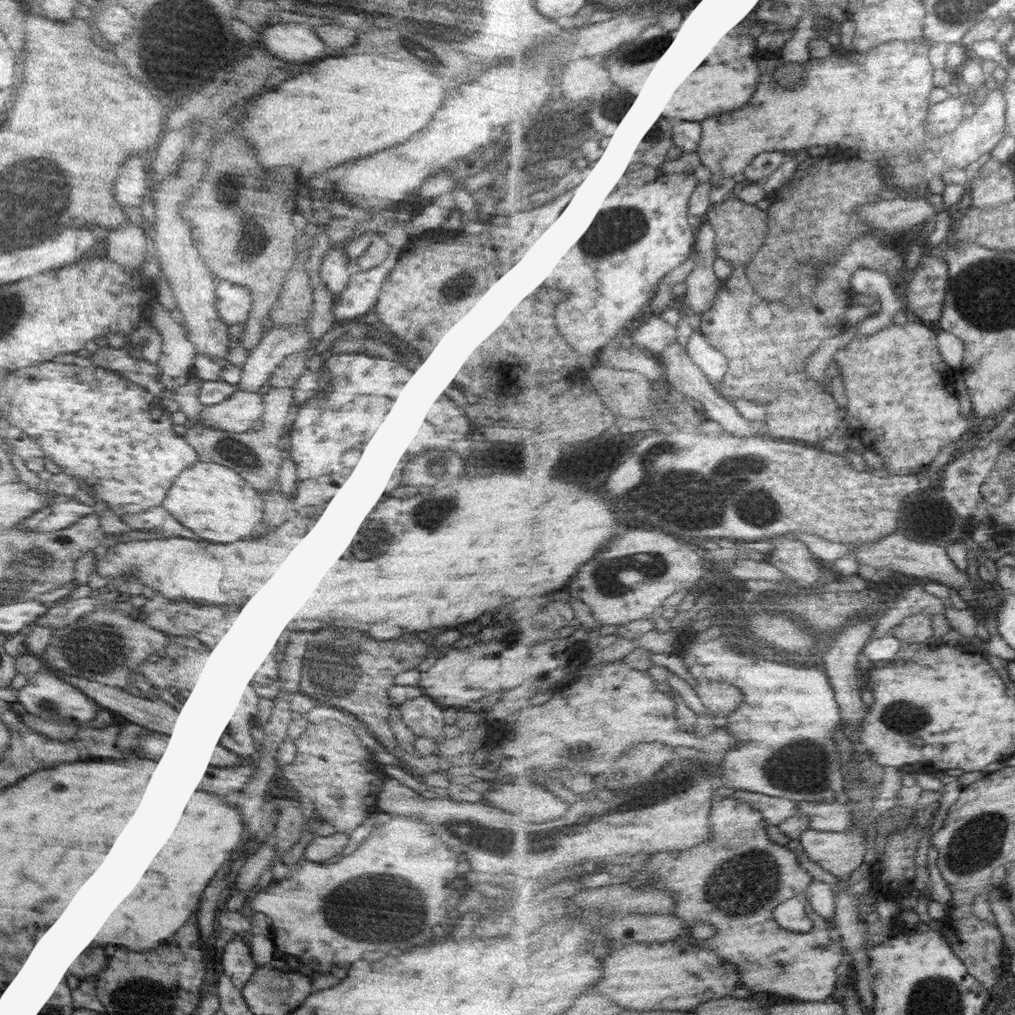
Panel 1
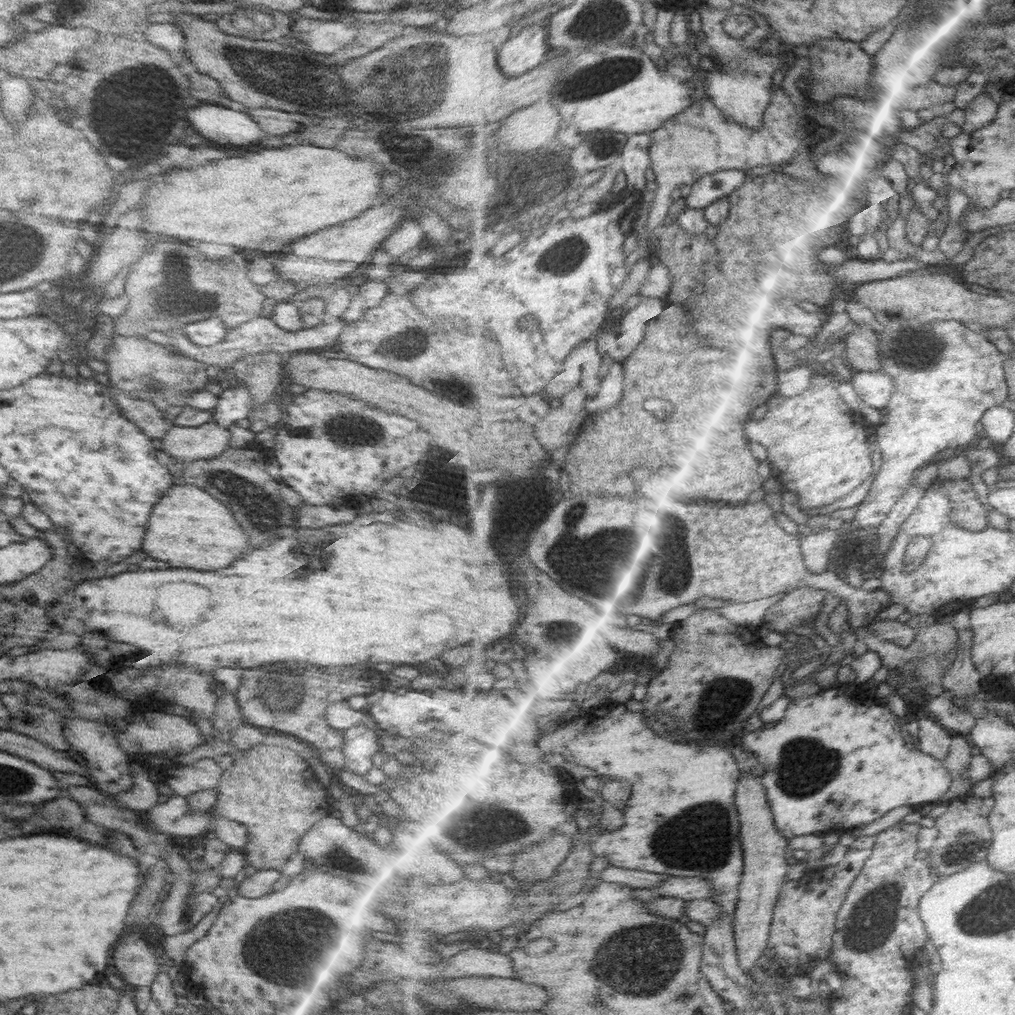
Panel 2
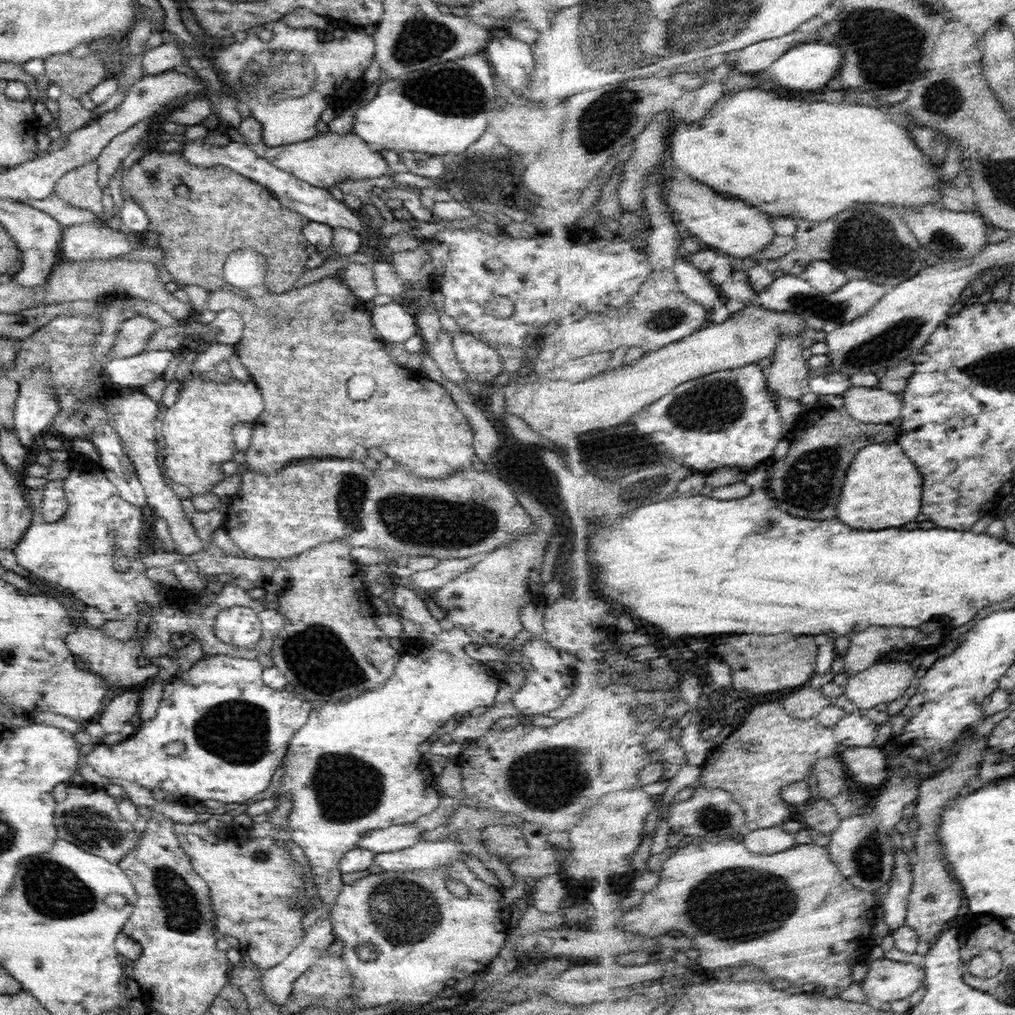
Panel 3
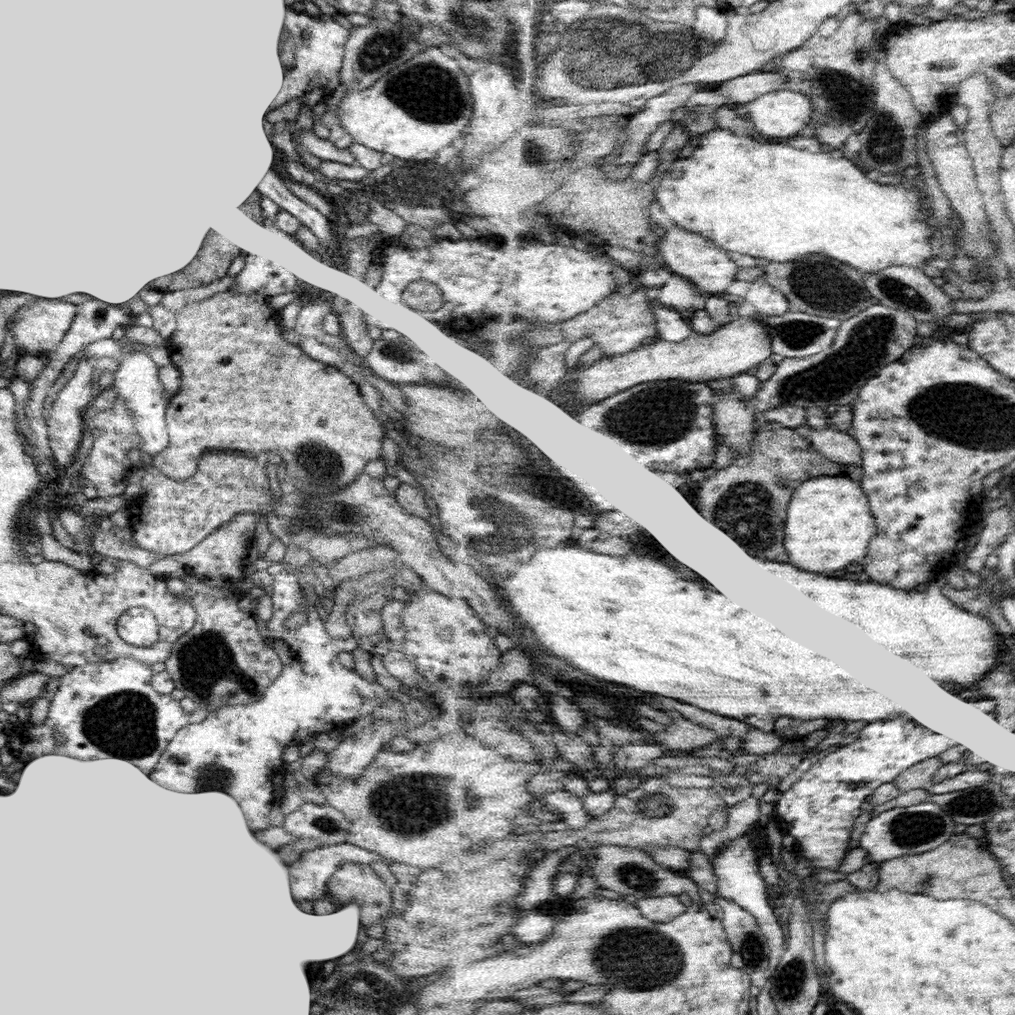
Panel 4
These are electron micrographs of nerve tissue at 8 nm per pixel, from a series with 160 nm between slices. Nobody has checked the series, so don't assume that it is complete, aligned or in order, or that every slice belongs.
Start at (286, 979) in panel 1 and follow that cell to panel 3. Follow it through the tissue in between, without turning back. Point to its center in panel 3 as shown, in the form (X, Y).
(888, 980)

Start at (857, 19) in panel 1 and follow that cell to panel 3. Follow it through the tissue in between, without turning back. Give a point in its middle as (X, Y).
(162, 59)

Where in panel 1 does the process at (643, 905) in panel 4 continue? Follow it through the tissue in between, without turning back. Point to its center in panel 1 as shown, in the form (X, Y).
(319, 849)

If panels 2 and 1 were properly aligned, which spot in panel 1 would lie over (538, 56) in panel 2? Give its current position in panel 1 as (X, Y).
(569, 18)

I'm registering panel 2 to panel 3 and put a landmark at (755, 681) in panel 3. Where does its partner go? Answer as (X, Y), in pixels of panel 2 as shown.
(301, 717)

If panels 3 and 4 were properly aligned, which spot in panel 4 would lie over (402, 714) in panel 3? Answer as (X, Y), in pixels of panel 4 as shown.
(269, 720)

